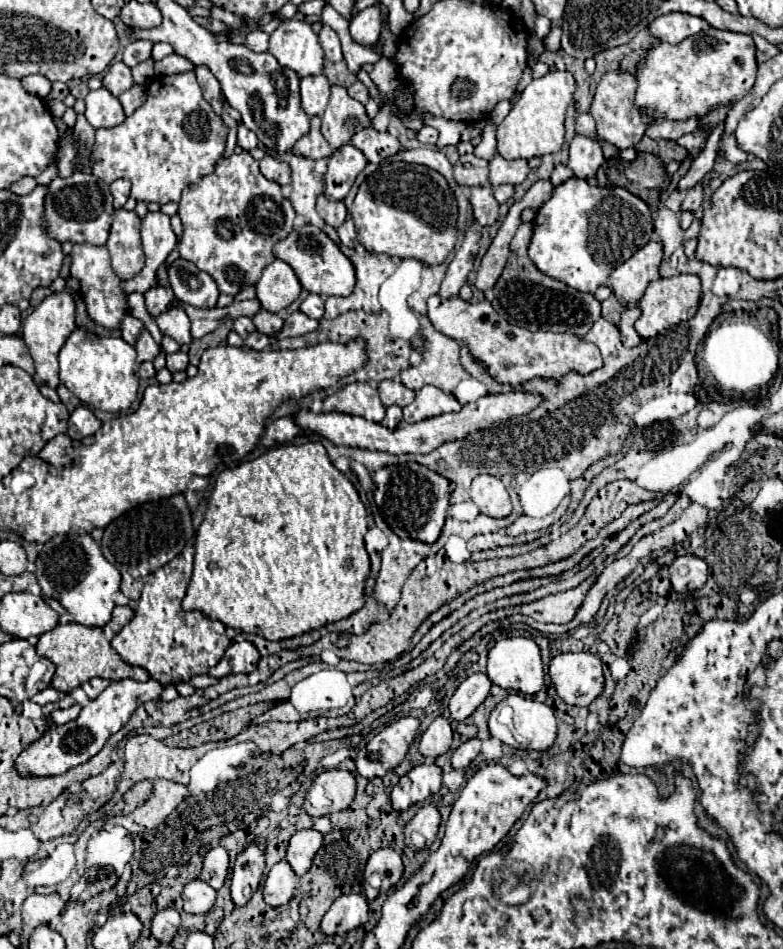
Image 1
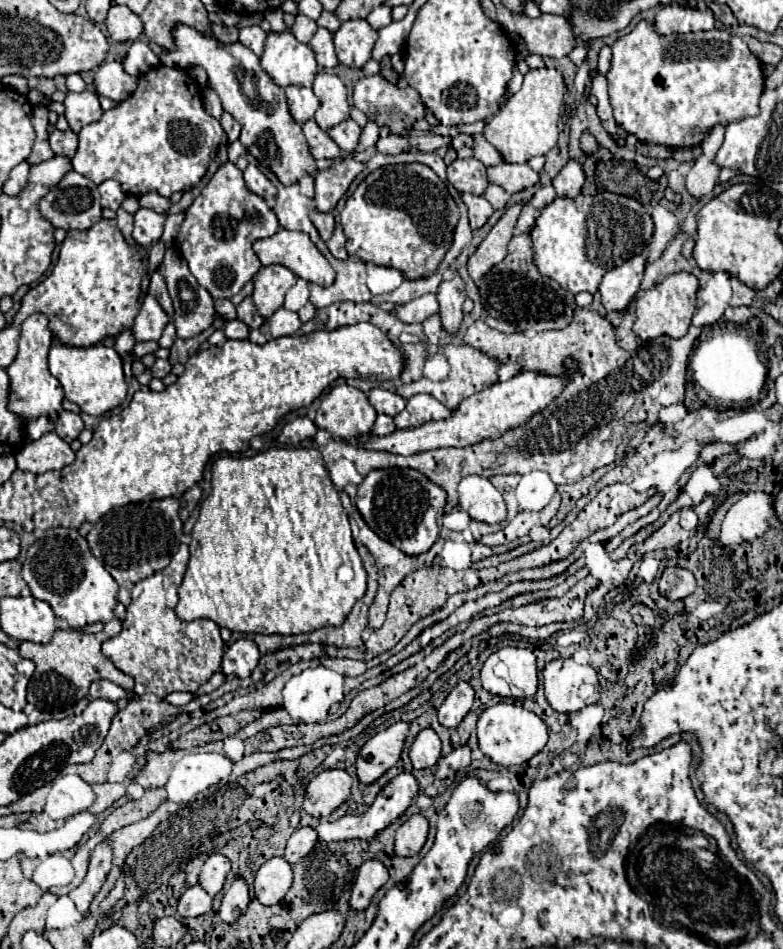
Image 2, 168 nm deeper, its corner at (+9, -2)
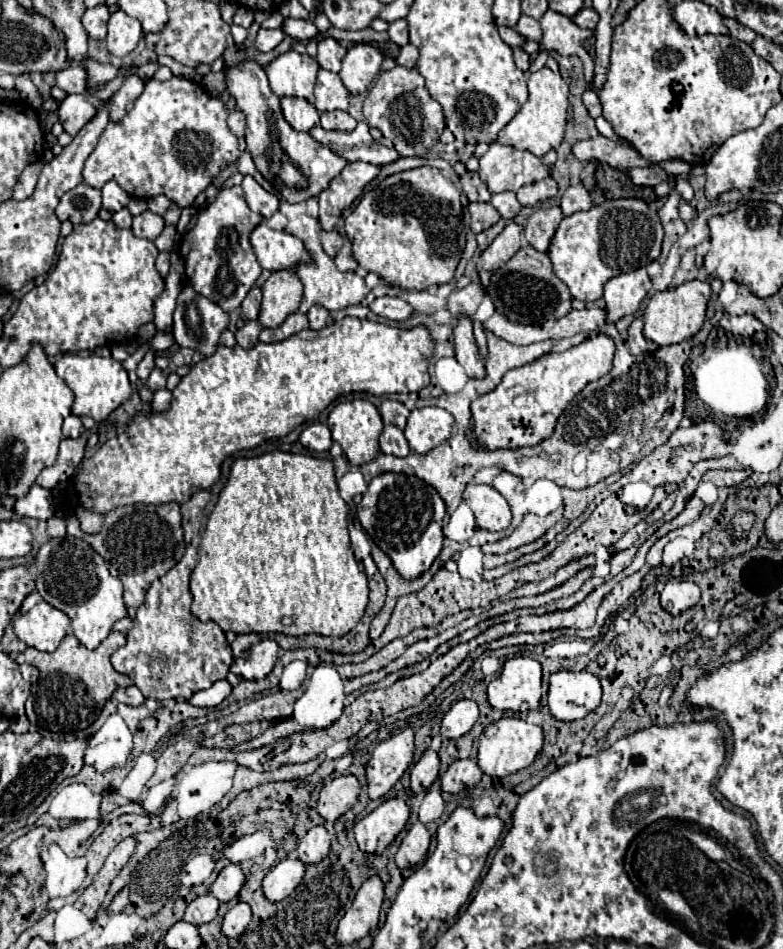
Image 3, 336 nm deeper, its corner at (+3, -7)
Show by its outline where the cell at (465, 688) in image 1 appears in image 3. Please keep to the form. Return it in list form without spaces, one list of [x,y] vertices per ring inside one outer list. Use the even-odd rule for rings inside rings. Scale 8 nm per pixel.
[[[458,701],[442,719],[442,737],[460,739],[466,735],[478,719],[478,705],[474,701]]]

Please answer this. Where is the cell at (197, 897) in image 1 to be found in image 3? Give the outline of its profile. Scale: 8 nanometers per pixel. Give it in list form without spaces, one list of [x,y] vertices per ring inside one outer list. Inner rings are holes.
[[[208,893],[208,895],[200,895],[200,897],[196,897],[188,907],[186,907],[186,913],[184,913],[184,921],[188,921],[188,923],[192,923],[192,925],[196,925],[196,927],[200,927],[200,925],[204,925],[204,923],[210,923],[214,917],[216,917],[216,913],[218,913],[218,899],[212,895],[212,893]]]

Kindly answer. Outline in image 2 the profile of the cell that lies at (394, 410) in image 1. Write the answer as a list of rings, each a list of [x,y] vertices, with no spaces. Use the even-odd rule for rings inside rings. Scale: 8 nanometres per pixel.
[[[378,414],[378,418],[376,418],[376,422],[374,422],[374,434],[378,434],[378,436],[386,436],[386,434],[392,434],[396,430],[396,426],[394,426],[394,420],[390,418],[390,416],[384,416],[384,414]]]

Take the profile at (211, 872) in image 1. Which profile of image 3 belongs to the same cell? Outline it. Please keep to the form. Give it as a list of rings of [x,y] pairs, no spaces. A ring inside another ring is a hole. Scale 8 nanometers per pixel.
[[[230,863],[230,865],[226,865],[226,867],[218,873],[218,877],[216,877],[214,885],[212,885],[212,895],[214,895],[218,901],[228,903],[228,901],[232,901],[232,899],[240,893],[244,881],[246,881],[246,877],[244,877],[242,869],[240,869],[238,865]]]

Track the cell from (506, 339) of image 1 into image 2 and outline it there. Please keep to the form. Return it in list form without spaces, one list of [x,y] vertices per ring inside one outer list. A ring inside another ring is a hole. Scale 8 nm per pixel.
[[[432,293],[424,294],[416,300],[412,300],[410,304],[404,304],[404,306],[398,306],[398,312],[396,316],[402,320],[402,322],[408,322],[408,324],[420,324],[424,322],[426,318],[438,314],[439,304],[436,302],[436,296]]]

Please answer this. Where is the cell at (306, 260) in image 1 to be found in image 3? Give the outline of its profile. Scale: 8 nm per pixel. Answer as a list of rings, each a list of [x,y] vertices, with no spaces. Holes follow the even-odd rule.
[[[266,221],[254,227],[254,233],[250,233],[250,243],[254,247],[260,267],[268,271],[290,269],[296,263],[310,261],[310,255],[304,249],[302,241],[286,231],[270,229]]]

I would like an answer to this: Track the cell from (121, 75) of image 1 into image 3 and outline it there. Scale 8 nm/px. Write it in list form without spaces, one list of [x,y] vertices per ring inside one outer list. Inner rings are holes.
[[[130,77],[116,93],[114,93],[114,101],[110,107],[110,121],[120,121],[134,105],[134,101],[140,97],[144,89],[144,81],[140,77]]]

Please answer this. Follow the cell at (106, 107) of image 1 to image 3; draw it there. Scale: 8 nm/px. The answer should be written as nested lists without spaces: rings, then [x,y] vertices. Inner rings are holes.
[[[66,95],[58,115],[64,131],[74,137],[96,115],[96,107],[88,101],[86,95]]]

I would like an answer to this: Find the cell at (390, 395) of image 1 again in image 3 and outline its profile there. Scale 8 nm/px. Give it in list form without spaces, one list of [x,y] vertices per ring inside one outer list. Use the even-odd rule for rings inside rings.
[[[386,399],[386,401],[380,405],[380,415],[382,415],[384,425],[396,425],[398,429],[404,429],[410,411],[408,411],[400,401]]]

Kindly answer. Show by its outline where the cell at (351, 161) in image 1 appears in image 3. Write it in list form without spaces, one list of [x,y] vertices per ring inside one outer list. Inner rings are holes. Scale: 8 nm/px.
[[[354,161],[348,163],[342,173],[330,183],[328,189],[320,193],[320,225],[324,231],[332,231],[338,217],[344,209],[348,209],[354,199],[362,193],[362,189],[378,175],[380,167]]]

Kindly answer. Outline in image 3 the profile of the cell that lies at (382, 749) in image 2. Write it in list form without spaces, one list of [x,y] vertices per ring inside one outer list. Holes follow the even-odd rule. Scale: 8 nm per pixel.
[[[404,729],[402,733],[382,741],[366,767],[368,779],[368,797],[380,799],[384,797],[394,783],[404,775],[408,765],[414,759],[414,731]]]

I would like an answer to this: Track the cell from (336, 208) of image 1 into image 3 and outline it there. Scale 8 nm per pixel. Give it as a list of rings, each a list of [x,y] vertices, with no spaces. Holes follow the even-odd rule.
[[[320,231],[320,241],[322,241],[324,251],[326,251],[330,257],[336,257],[336,253],[338,253],[340,247],[342,247],[342,237],[340,237],[338,231]]]

